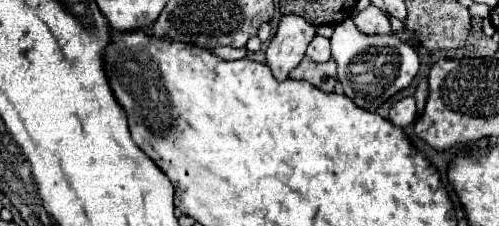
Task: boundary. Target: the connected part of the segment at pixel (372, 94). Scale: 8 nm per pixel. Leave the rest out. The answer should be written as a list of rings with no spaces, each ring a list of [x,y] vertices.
[[[352,17],[334,25],[332,41],[332,59],[338,65],[338,81],[344,89],[344,95],[350,97],[356,105],[368,111],[376,111],[384,101],[394,97],[398,91],[408,89],[412,79],[420,71],[418,51],[400,39],[394,33],[388,35],[366,35],[356,29]]]

